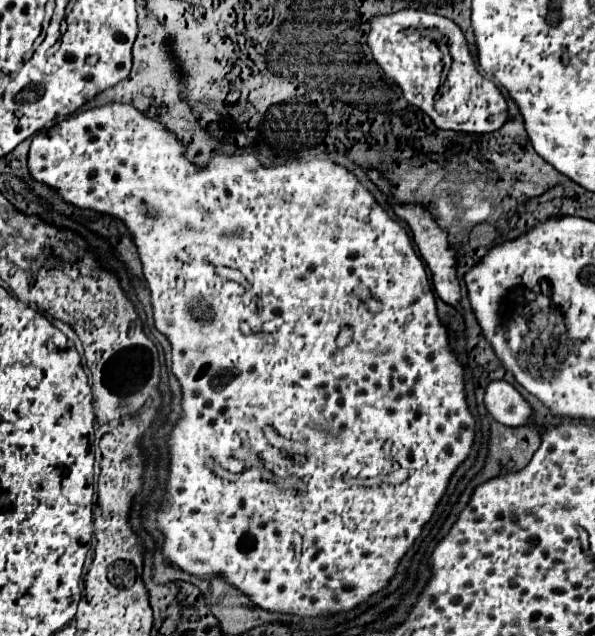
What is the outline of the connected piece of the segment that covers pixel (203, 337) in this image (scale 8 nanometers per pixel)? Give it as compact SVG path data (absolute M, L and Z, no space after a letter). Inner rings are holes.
M128 104L92 108L36 134L30 146L28 166L34 180L56 188L66 202L124 220L138 246L144 276L152 292L154 326L166 334L172 344L172 372L178 376L184 394L184 416L172 430L170 438L166 506L156 516L158 528L166 538L164 556L168 562L204 580L220 574L238 590L248 594L252 604L266 610L294 612L300 616L328 616L350 610L386 586L388 580L396 574L400 558L412 546L422 526L430 520L440 496L446 490L448 478L470 454L474 440L474 416L470 414L464 398L464 370L448 346L448 334L438 320L434 292L430 288L426 268L416 256L406 230L384 212L384 208L356 180L354 174L328 158L316 158L310 162L290 160L282 166L264 168L252 154L214 154L210 164L198 170L184 156L184 150L176 142L174 134ZM342 326L354 328L352 342L346 348L338 348L334 342ZM266 424L272 424L278 430L277 438L270 440L287 440L288 448L307 446L306 455L289 458L284 451L273 447L264 435ZM242 440L244 465L241 469L229 465L228 458L232 458L234 452L242 448ZM400 470L406 470L404 478L398 476Z

